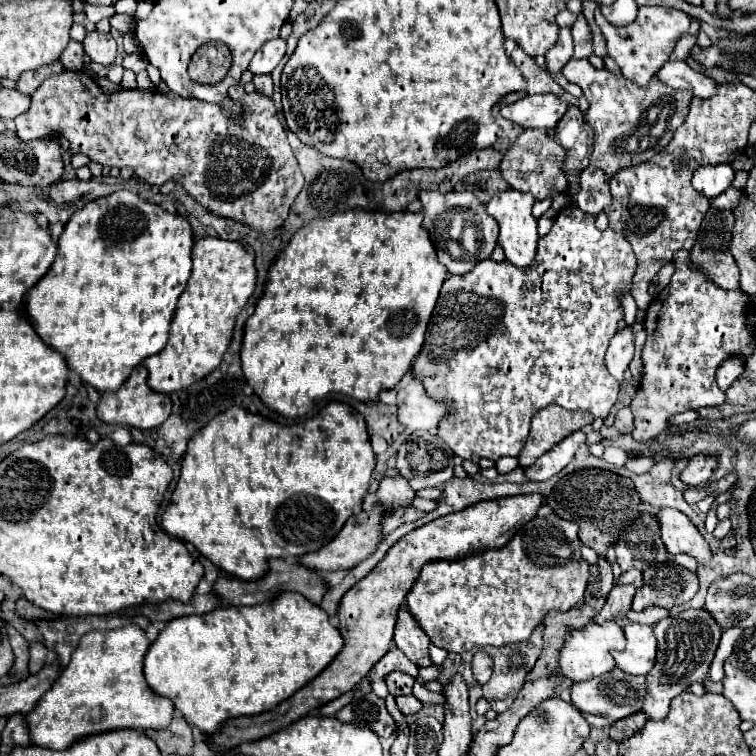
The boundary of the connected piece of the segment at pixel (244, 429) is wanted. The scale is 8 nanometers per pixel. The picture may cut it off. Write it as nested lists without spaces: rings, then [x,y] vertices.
[[[331,401],[315,417],[305,419],[305,421],[295,423],[295,425],[279,425],[279,423],[273,423],[273,421],[261,417],[261,415],[249,413],[247,409],[243,409],[239,405],[233,405],[231,409],[213,417],[199,433],[195,433],[191,437],[187,451],[183,455],[183,461],[181,461],[181,475],[179,475],[177,487],[171,493],[171,499],[169,499],[165,513],[161,515],[161,523],[169,535],[193,543],[197,547],[197,551],[201,555],[205,555],[209,561],[213,561],[219,569],[223,569],[223,571],[227,571],[227,573],[231,573],[243,581],[253,581],[255,577],[261,577],[267,571],[267,559],[271,559],[271,557],[291,559],[291,557],[299,557],[299,555],[317,551],[323,545],[327,545],[341,531],[345,521],[359,511],[363,497],[369,491],[373,469],[375,469],[375,453],[373,453],[371,443],[369,443],[365,419],[355,407],[351,407],[347,403]]]

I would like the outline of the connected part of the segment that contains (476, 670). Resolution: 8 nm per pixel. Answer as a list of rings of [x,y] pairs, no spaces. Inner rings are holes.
[[[477,651],[471,659],[471,671],[473,671],[473,677],[477,683],[487,683],[489,677],[491,677],[491,667],[493,667],[493,661],[491,657],[485,653],[485,651]]]

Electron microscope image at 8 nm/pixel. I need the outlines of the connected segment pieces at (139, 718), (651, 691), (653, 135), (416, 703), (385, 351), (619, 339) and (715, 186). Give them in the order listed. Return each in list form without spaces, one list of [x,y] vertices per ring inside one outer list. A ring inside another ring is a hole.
[[[135,623],[123,625],[119,629],[97,629],[85,633],[77,649],[73,651],[67,669],[59,675],[53,687],[39,699],[37,707],[31,713],[27,713],[31,743],[61,751],[77,739],[111,729],[165,729],[173,719],[175,707],[167,697],[155,695],[155,691],[149,689],[143,677],[143,659],[147,649],[149,641],[145,637],[145,631]]]
[[[689,609],[665,617],[653,625],[653,633],[657,637],[657,661],[647,673],[647,697],[643,703],[643,713],[647,713],[649,719],[663,719],[677,695],[687,691],[689,685],[703,683],[703,679],[709,677],[709,667],[721,639],[721,629],[703,609]]]
[[[571,59],[561,73],[565,75],[565,79],[577,83],[589,101],[589,111],[585,113],[585,121],[591,125],[595,133],[591,165],[603,169],[607,181],[619,169],[645,163],[649,161],[647,157],[657,155],[669,143],[671,133],[683,123],[689,109],[689,101],[693,97],[693,93],[687,93],[683,89],[667,87],[657,77],[653,77],[645,87],[631,85],[631,81],[623,79],[621,75],[615,75],[613,71],[605,69],[605,73],[599,73],[587,59]],[[641,125],[645,127],[645,157],[621,151],[621,141],[633,135]]]
[[[399,695],[397,697],[397,707],[403,715],[413,715],[417,711],[421,711],[421,701],[415,695]]]
[[[349,209],[345,213],[333,213],[329,217],[319,217],[303,225],[289,241],[285,251],[273,261],[267,277],[267,287],[263,297],[259,299],[255,313],[245,323],[243,343],[241,343],[241,367],[247,383],[259,395],[259,399],[273,411],[285,417],[301,417],[311,411],[313,399],[321,399],[327,393],[343,393],[355,399],[373,401],[377,399],[381,389],[393,389],[401,377],[411,369],[411,361],[421,351],[425,341],[425,329],[431,319],[433,307],[439,297],[439,289],[447,279],[447,269],[439,263],[435,247],[429,239],[429,231],[423,227],[423,213],[399,211],[399,213],[383,213],[383,211],[363,211]]]
[[[627,325],[625,329],[617,331],[615,337],[609,343],[605,361],[607,361],[607,369],[609,373],[617,379],[623,381],[623,373],[629,367],[629,361],[633,357],[633,349],[635,349],[635,337],[633,337],[633,327]]]
[[[705,165],[693,173],[693,187],[707,199],[719,197],[733,181],[735,171],[731,165]]]

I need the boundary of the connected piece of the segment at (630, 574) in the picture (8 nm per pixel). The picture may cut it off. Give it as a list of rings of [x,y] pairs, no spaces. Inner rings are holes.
[[[629,569],[627,573],[621,573],[619,579],[617,579],[617,585],[625,585],[625,583],[631,583],[631,585],[635,585],[635,587],[639,589],[639,587],[643,585],[643,581],[641,581],[641,571]]]

